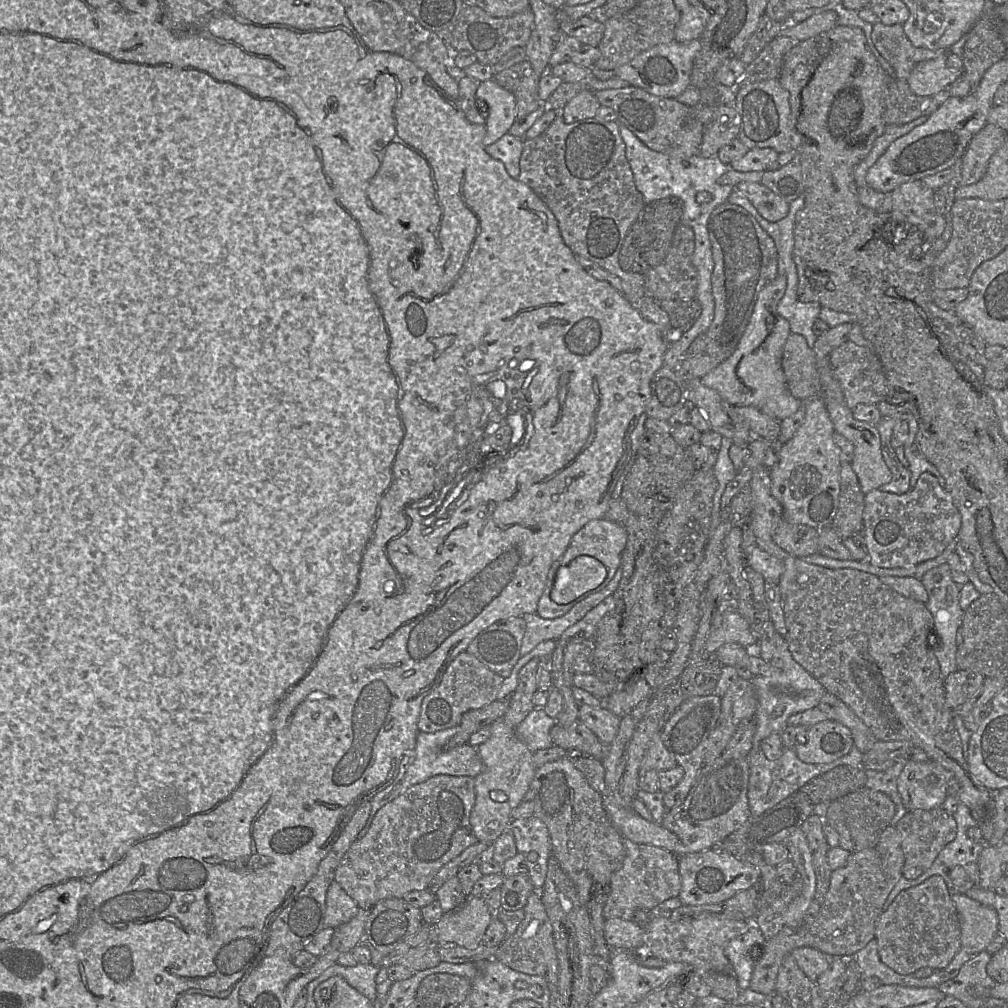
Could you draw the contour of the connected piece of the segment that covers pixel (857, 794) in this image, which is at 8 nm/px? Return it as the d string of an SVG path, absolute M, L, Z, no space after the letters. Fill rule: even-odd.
M862 787L831 802L823 821L838 833L839 847L854 853L877 844L880 835L889 826L895 809L895 804L888 795Z

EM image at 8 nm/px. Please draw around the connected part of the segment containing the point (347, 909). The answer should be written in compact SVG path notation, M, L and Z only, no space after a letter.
M334 880L327 891L325 928L337 928L349 922L359 912L357 903Z

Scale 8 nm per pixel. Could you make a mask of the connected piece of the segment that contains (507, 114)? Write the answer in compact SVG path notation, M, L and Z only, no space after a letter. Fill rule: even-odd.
M493 79L481 82L476 91L476 98L484 100L488 106L486 134L483 139L483 145L486 147L505 135L517 119L516 98Z

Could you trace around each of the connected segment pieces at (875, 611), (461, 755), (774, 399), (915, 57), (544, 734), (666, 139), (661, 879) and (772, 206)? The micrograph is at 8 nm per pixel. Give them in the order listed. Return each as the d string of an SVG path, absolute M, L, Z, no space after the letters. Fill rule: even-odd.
M764 466L759 467L752 475L748 486L751 499L752 511L747 525L752 530L756 546L763 551L781 560L784 564L784 572L779 579L777 585L780 591L781 607L783 610L783 618L786 627L786 634L784 636L788 645L789 652L793 660L798 663L805 671L807 671L815 680L817 680L825 689L825 691L846 704L852 712L862 721L862 723L871 731L877 741L905 741L910 743L913 747L922 749L930 760L943 766L950 771L959 782L960 788L957 793L957 798L960 803L967 806L969 809L988 802L991 794L987 788L975 780L971 772L962 750L962 743L959 734L955 728L953 716L954 713L948 710L945 706L945 691L944 679L941 676L939 664L931 649L931 637L933 635L933 617L925 604L906 598L889 586L881 582L881 580L870 573L861 572L854 569L829 570L817 565L812 565L804 562L801 558L796 558L789 555L781 549L774 541L774 533L780 521L783 519L783 508L781 504L773 497L771 493L771 478L769 469Z
M455 726L434 733L418 732L418 742L414 749L407 752L400 762L398 774L395 780L383 791L375 795L371 801L371 812L364 828L357 835L357 839L363 838L371 827L373 817L377 810L391 802L410 787L423 783L437 775L470 776L475 778L483 770L483 763L478 755L477 748L468 742L452 749L445 749L445 745L460 731L460 726Z
M778 274L757 299L749 323L734 352L700 380L733 406L753 406L782 421L793 415L803 402L788 390L782 368L783 349L791 334L789 322L777 311L787 287L787 279Z
M902 24L873 25L872 42L880 55L891 65L894 78L907 80L919 62L948 53L946 50L929 50L915 47L906 36Z
M534 708L515 728L515 734L534 753L554 745L550 730L555 723L556 719L549 717L544 708Z
M635 86L598 90L594 93L600 105L613 109L617 114L617 122L625 125L651 150L671 157L699 154L705 125L693 116L693 110L685 104L676 99L652 95Z
M623 838L625 859L620 869L616 870L610 880L610 895L604 906L605 919L621 918L632 920L637 909L652 910L670 898L676 898L681 891L681 877L678 858L662 848L638 844Z
M741 182L735 188L753 204L764 219L777 222L787 216L789 203L763 184Z

